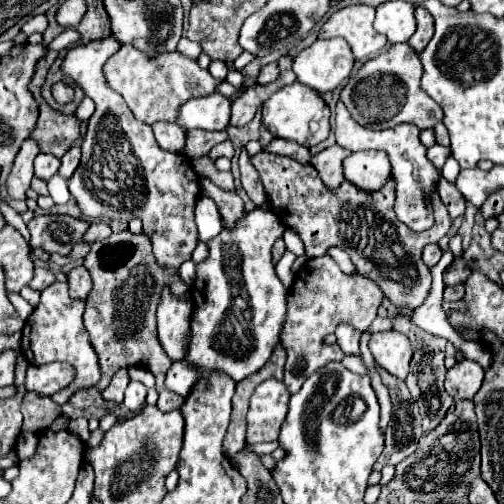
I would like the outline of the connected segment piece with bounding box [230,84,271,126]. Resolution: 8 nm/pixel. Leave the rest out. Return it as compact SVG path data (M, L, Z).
M256 84L254 88L248 88L242 92L242 96L238 96L234 102L232 102L232 118L230 118L230 124L232 126L244 126L248 124L256 110L264 104L271 96L271 92L268 91L266 86Z

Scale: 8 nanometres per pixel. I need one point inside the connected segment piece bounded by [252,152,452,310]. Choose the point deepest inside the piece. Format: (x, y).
(363, 224)

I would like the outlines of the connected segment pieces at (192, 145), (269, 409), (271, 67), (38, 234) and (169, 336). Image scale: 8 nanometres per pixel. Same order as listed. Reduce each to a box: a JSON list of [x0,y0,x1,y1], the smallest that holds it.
[[186,130,228,158],[246,380,288,444],[256,62,278,84],[28,214,88,256],[158,290,192,362]]

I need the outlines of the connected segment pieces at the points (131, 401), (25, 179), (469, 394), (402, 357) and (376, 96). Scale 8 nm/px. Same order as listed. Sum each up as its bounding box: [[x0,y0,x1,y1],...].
[[124,382,148,412],[8,138,40,198],[446,360,484,398],[370,330,414,380],[340,44,442,130]]

